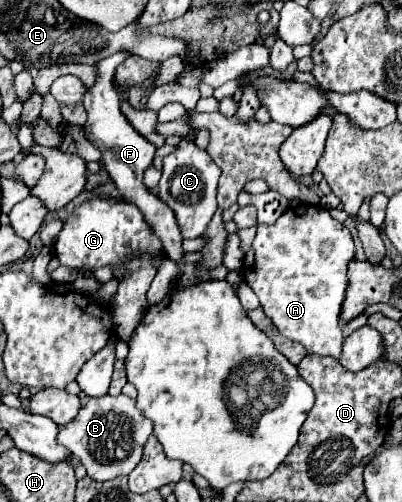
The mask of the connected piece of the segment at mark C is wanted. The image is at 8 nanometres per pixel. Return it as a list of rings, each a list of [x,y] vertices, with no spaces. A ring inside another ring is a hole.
[[[181,142],[177,152],[165,156],[163,160],[163,176],[157,186],[159,198],[175,212],[183,238],[199,238],[205,232],[205,226],[213,218],[217,210],[217,182],[221,168],[213,164],[209,154],[197,148],[193,142]]]

